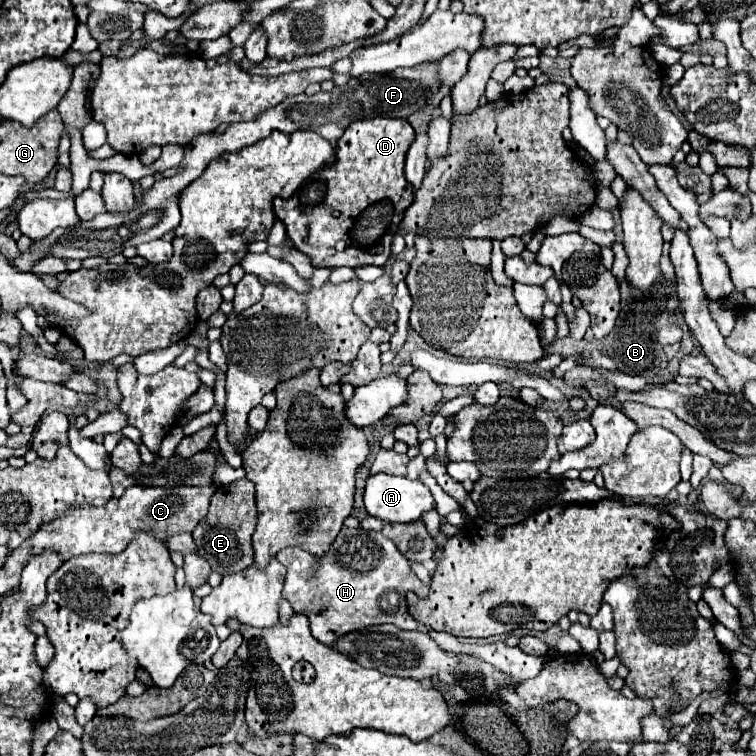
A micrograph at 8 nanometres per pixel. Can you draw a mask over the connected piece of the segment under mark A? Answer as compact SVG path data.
M386 473L370 475L364 487L364 507L368 515L378 517L388 523L410 523L422 519L422 513L434 509L434 497L428 487L420 481L410 481L408 477L394 477Z

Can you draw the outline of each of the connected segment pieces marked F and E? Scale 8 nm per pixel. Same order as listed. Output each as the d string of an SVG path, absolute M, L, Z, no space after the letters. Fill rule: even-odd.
M428 61L422 63L420 67L412 69L396 69L392 73L366 73L356 79L350 79L342 87L334 87L330 93L320 91L314 97L308 95L298 95L282 101L280 105L264 111L260 117L256 117L250 123L234 123L228 127L224 135L198 135L190 145L186 145L184 161L182 161L182 171L170 179L156 181L156 185L150 191L144 191L144 203L134 205L134 209L126 215L110 215L110 213L100 213L92 221L82 221L80 227L96 229L96 247L94 243L90 245L88 241L80 241L80 259L100 255L100 257L114 257L122 253L124 247L128 245L140 245L144 241L160 239L164 233L172 231L180 223L180 209L178 209L178 197L184 187L188 187L196 177L202 175L206 165L212 159L218 159L226 151L238 151L246 145L252 145L264 137L268 137L272 131L282 131L282 133L294 133L294 131L314 131L328 139L332 145L340 139L340 135L346 131L346 127L352 121L358 119L372 119L372 117L410 117L412 113L420 111L426 101L440 91L440 77L438 77L438 63ZM148 213L158 213L158 223L152 227L146 227L144 217Z
M248 479L234 481L230 485L220 485L210 501L210 511L202 523L194 529L194 541L198 545L198 555L204 557L212 571L220 575L230 575L244 571L254 563L252 533L256 529L256 501L254 485Z

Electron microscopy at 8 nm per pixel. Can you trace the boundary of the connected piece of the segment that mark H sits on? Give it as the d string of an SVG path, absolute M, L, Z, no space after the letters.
M342 527L330 553L326 553L318 567L314 555L300 547L282 549L276 559L288 569L282 591L284 599L292 605L294 613L302 613L310 619L312 635L324 645L334 645L336 639L346 633L382 623L392 623L406 631L430 631L426 625L414 621L406 609L406 593L412 591L418 597L426 597L428 587L414 575L410 561L406 561L396 545L382 533L362 527Z

